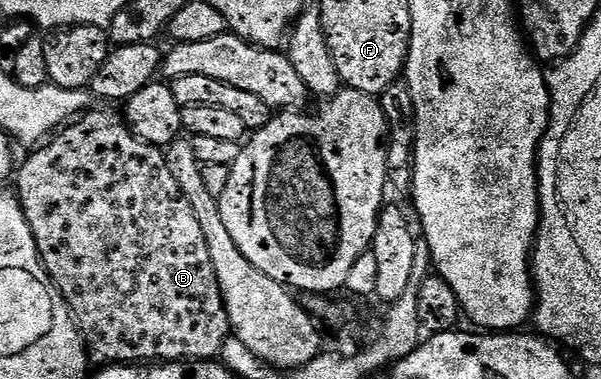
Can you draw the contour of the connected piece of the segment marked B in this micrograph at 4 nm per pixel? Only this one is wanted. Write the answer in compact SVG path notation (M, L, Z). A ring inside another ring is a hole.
M92 107L87 110L86 113L74 118L70 123L63 126L62 129L58 130L46 143L38 146L30 154L31 157L23 166L18 166L17 169L17 181L19 177L19 189L17 188L17 196L19 199L19 205L23 208L23 214L25 219L29 223L29 227L33 231L33 239L37 243L37 251L39 257L43 260L44 267L47 268L47 274L50 275L51 280L54 281L55 285L61 291L61 295L67 300L68 305L71 306L72 313L79 315L84 309L91 317L78 318L77 324L79 332L83 334L83 340L89 346L90 352L95 353L103 360L103 363L166 363L169 361L209 361L218 358L223 352L223 340L227 337L232 336L232 327L229 319L229 315L226 313L226 305L223 302L223 295L221 287L218 285L217 271L213 265L213 259L209 253L209 243L205 243L205 231L201 231L201 223L197 223L197 215L193 215L193 207L183 198L183 192L179 189L177 179L173 175L173 171L169 171L167 166L167 155L166 152L158 145L150 145L148 141L143 141L133 130L131 130L126 120L122 116L119 117L114 113L114 108L111 107ZM203 309L207 309L207 317L199 317L203 313Z

